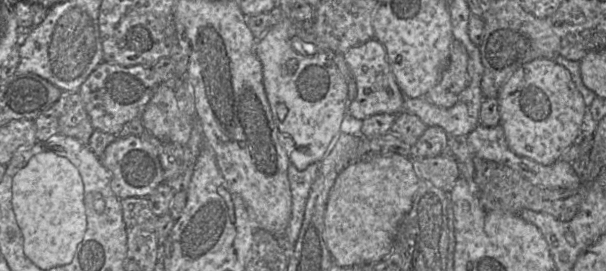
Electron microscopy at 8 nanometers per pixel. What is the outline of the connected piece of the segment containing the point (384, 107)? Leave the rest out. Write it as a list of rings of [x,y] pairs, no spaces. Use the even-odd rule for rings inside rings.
[[[375,38],[362,45],[350,48],[344,59],[348,64],[357,86],[357,94],[348,103],[348,114],[358,120],[364,120],[372,115],[387,113],[398,115],[404,110],[404,94],[399,88],[387,60],[385,47]]]

